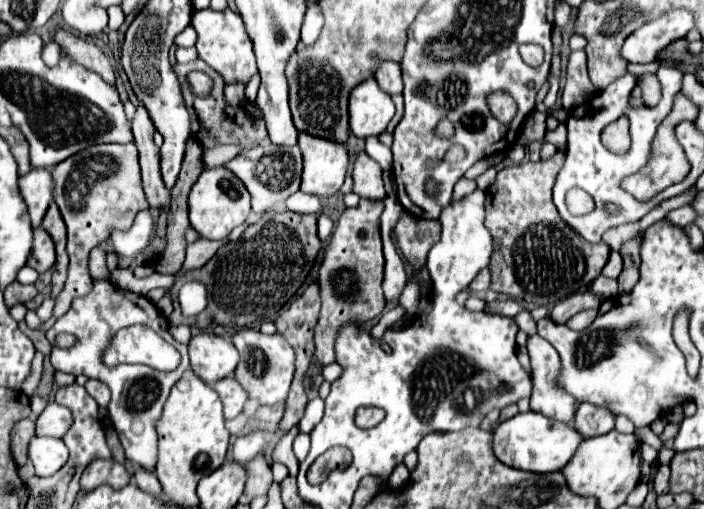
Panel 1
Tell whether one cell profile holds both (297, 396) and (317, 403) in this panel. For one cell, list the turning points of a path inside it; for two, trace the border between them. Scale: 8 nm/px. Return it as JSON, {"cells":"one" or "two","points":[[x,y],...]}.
{"cells":"two","points":[[297,427],[297,425],[300,423],[300,420],[302,420],[302,418],[304,417],[306,406],[308,405],[309,401]]}

